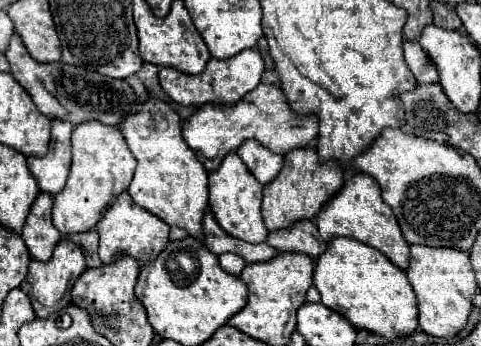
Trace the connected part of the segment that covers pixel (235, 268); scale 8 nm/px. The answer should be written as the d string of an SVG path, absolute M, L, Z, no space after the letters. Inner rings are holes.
M220 254L218 262L228 274L234 274L234 276L240 276L242 268L246 266L246 262L240 256L234 256L234 254Z

